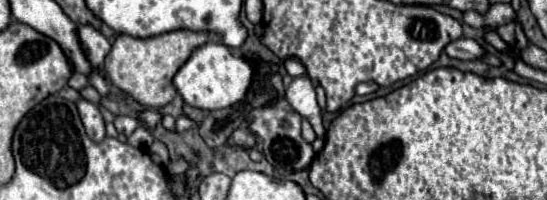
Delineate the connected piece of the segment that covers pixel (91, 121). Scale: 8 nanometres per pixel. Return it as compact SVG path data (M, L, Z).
M78 99L76 107L78 107L80 119L84 123L84 129L86 129L88 137L92 141L102 141L106 137L106 131L104 131L104 119L100 115L100 109L86 99Z

